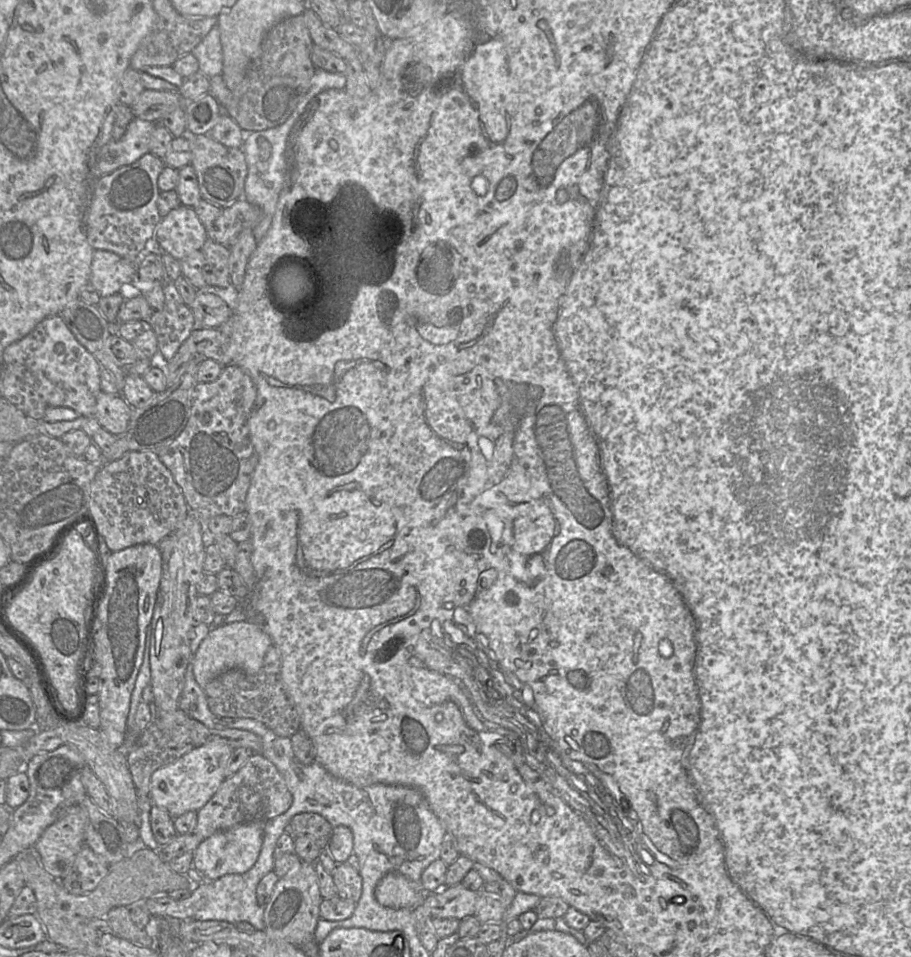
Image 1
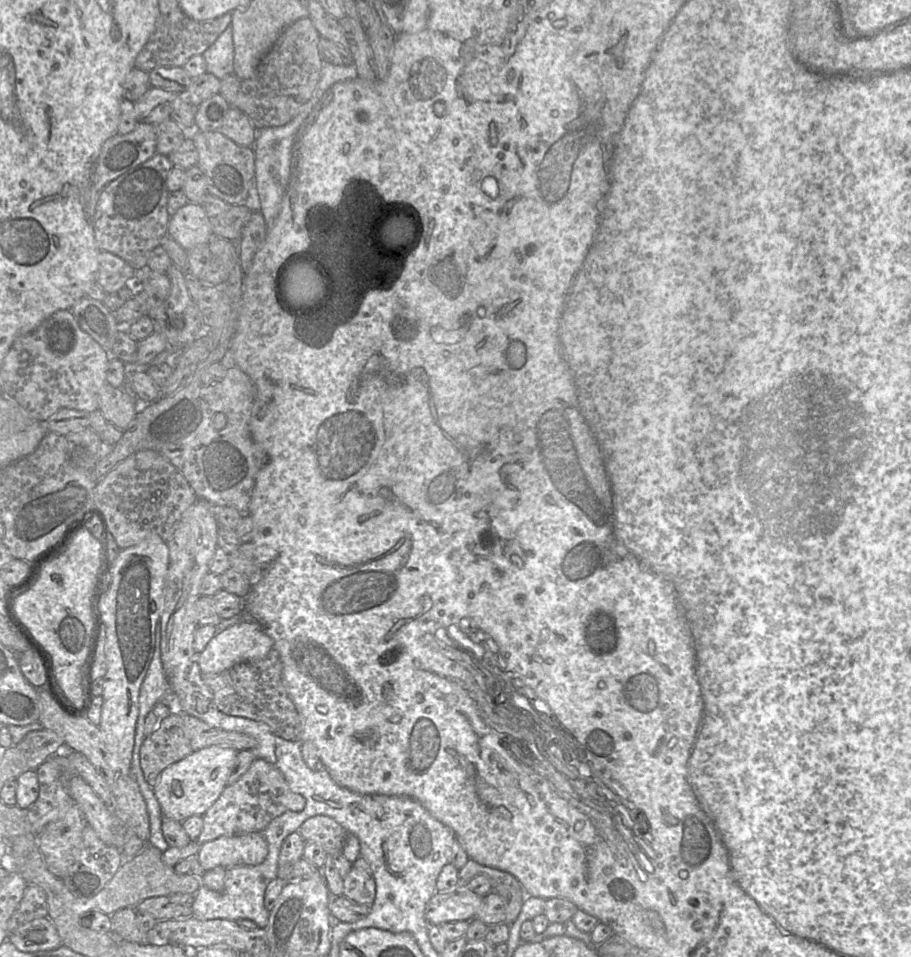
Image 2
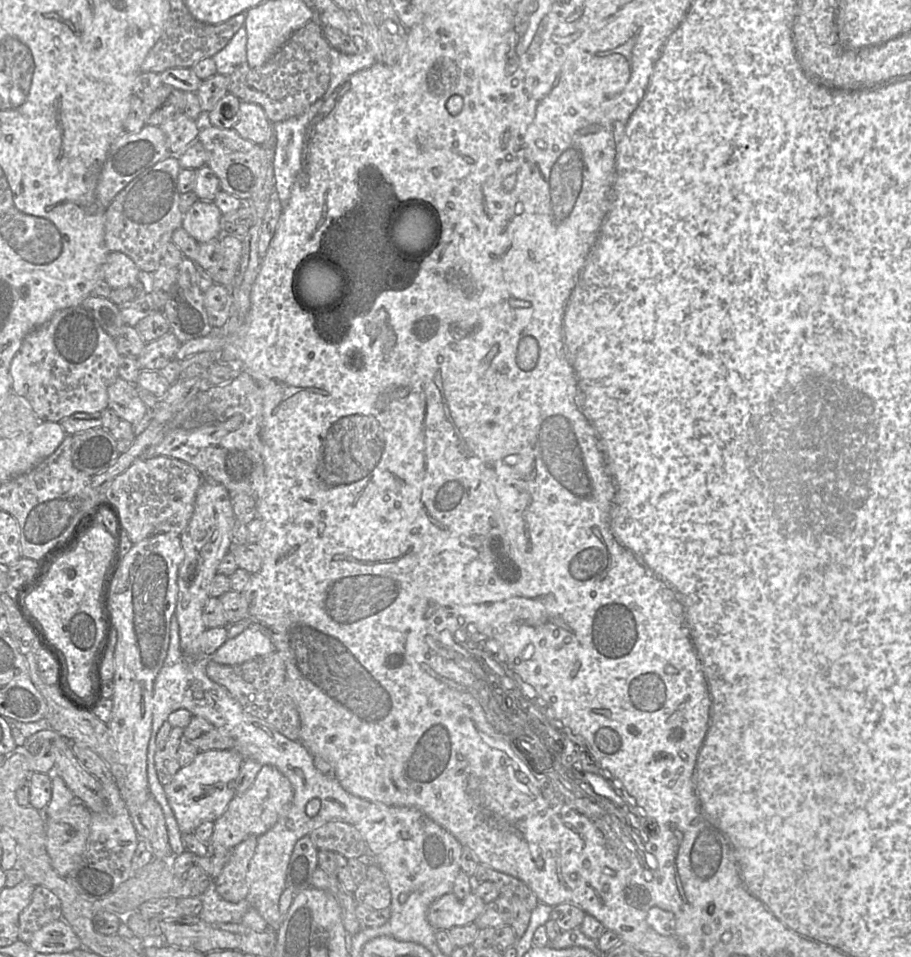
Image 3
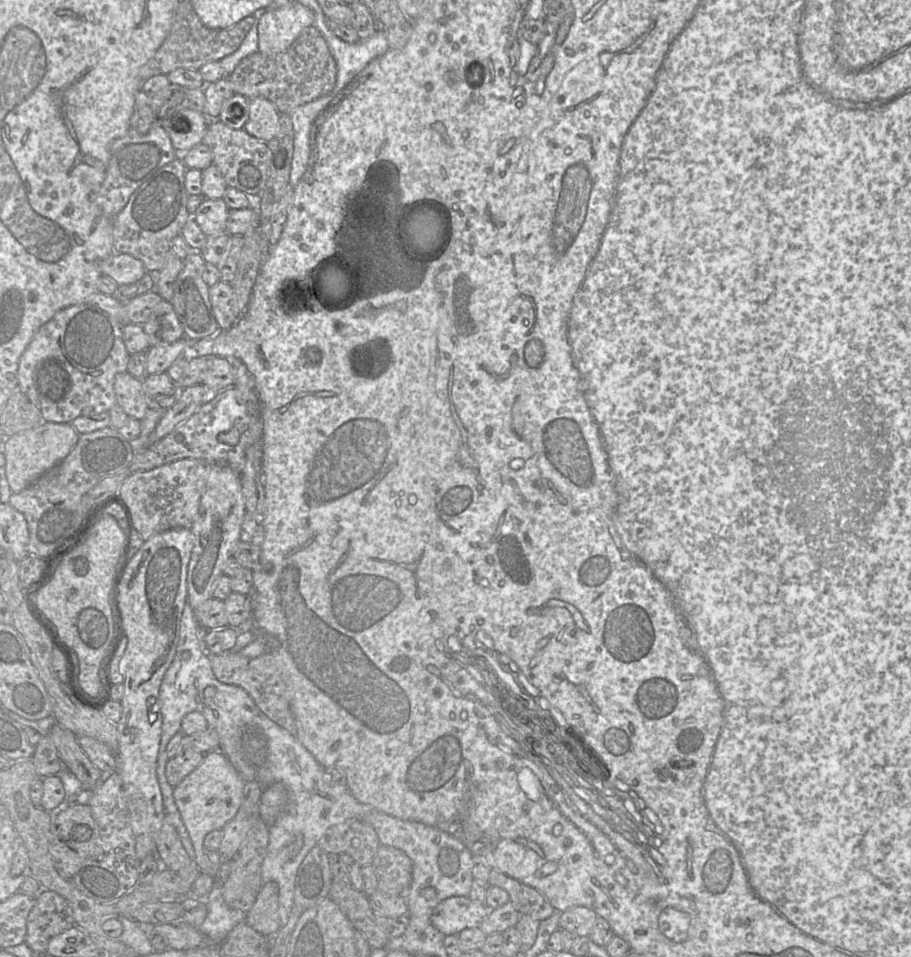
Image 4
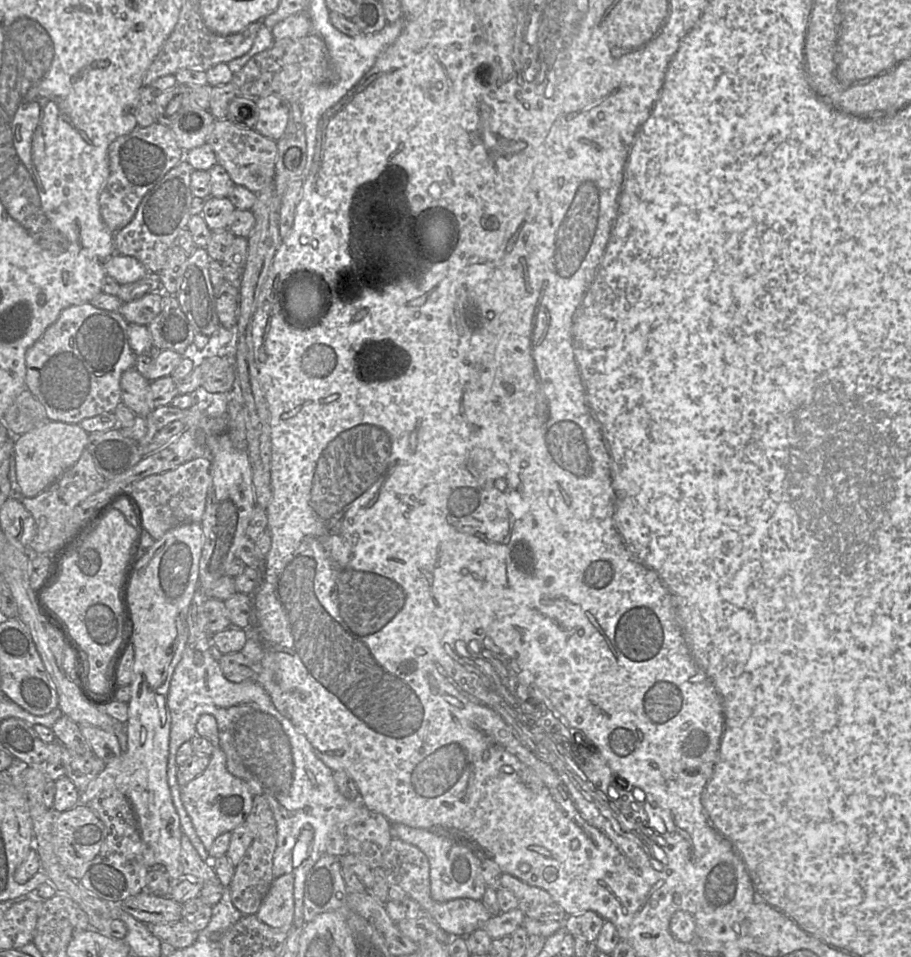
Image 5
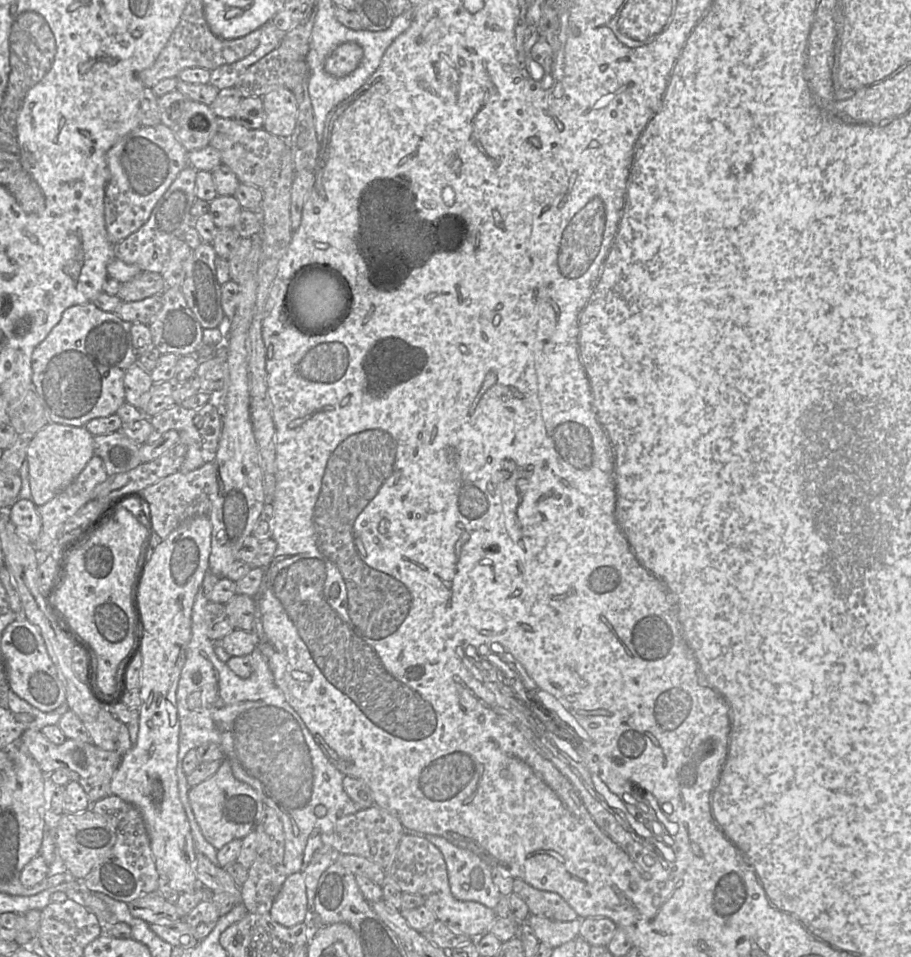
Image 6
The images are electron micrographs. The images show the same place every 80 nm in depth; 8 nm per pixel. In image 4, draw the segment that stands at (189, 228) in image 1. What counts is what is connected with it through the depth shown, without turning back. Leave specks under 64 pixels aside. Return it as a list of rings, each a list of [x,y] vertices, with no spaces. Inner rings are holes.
[[[204,199],[191,217],[209,238],[225,232],[229,208],[223,199]]]

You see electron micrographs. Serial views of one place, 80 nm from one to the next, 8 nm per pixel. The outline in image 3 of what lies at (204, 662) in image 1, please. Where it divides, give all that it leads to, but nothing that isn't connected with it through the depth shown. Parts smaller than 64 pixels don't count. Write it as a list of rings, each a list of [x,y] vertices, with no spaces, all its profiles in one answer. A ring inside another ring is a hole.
[[[249,627],[234,638],[228,638],[213,654],[210,661],[237,665],[267,656],[275,651],[270,637],[258,627]]]

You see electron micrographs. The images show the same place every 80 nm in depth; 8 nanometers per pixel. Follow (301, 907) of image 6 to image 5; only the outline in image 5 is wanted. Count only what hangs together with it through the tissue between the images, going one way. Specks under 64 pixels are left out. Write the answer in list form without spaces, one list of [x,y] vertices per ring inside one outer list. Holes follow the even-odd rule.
[[[292,874],[274,879],[256,917],[272,928],[281,928],[293,923],[294,876]]]

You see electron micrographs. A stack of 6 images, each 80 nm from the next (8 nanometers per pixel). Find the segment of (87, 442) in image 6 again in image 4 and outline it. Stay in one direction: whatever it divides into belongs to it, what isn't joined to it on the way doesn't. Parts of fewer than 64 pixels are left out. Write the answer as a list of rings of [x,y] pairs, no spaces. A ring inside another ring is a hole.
[[[45,422],[5,439],[1,451],[5,456],[5,474],[13,493],[18,493],[45,472],[60,463],[75,447],[79,433],[70,423]]]

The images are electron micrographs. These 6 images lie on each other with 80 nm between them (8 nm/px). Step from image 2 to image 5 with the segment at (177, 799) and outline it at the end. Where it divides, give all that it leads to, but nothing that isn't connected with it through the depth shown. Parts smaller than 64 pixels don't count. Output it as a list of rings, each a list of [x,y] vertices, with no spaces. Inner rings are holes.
[[[216,747],[207,768],[181,787],[180,797],[198,837],[207,851],[221,834],[231,833],[245,822],[251,813],[255,793],[244,780],[228,771],[225,753]]]

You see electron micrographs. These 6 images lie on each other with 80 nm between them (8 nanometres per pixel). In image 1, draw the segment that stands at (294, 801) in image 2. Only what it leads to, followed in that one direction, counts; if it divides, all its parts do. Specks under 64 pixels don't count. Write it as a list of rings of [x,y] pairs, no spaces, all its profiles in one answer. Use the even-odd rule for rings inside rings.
[[[253,753],[231,777],[226,778],[207,804],[197,811],[197,826],[193,832],[200,843],[219,831],[257,820],[269,820],[286,812],[293,802],[285,779],[261,753]]]

